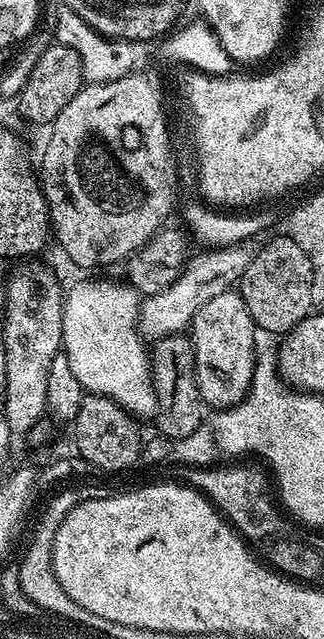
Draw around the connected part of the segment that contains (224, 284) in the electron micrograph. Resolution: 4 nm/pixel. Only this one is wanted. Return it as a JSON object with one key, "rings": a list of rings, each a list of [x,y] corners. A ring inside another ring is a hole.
{"rings":[[[250,243],[229,245],[226,248],[211,248],[199,255],[191,256],[181,275],[164,291],[151,297],[141,298],[141,309],[138,317],[138,328],[143,338],[151,342],[158,341],[173,333],[186,333],[191,328],[193,317],[204,303],[233,290],[241,282],[244,271],[248,271],[248,263],[252,263],[256,249]]]}

